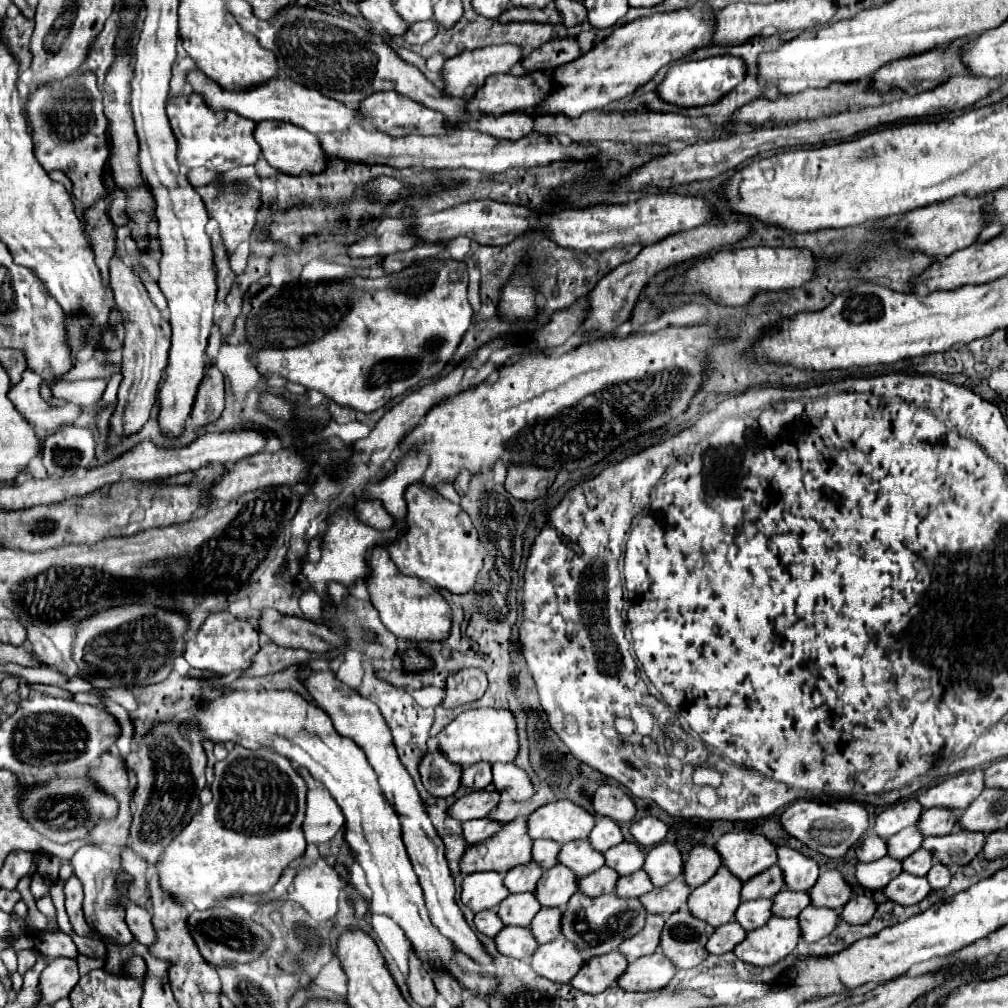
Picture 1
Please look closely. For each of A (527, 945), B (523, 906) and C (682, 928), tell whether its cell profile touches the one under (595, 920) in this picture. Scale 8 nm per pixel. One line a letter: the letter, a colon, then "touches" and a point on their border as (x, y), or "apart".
A: apart
B: apart
C: apart

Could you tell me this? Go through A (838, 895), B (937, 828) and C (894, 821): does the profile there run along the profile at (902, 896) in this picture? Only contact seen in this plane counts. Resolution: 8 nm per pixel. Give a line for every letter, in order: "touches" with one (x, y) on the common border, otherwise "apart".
A: apart
B: apart
C: apart

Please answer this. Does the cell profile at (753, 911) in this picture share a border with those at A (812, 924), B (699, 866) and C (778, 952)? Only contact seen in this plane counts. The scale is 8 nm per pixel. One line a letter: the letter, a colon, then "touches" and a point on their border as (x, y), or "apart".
A: apart
B: apart
C: touches (760, 926)

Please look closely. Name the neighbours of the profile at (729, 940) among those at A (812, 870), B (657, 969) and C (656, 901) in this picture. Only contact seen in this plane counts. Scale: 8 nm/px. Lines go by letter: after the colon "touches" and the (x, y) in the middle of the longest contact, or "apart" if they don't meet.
A: apart
B: apart
C: apart

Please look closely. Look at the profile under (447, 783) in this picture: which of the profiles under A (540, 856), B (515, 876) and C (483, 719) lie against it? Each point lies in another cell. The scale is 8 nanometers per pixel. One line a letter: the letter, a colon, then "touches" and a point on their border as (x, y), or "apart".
A: apart
B: apart
C: touches (448, 758)

